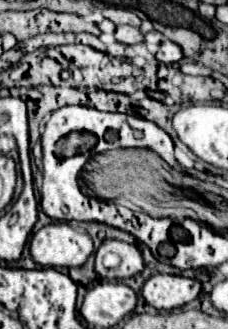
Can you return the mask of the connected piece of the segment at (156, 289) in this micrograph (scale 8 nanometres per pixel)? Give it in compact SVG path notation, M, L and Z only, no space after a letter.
M155 274L151 276L143 288L141 294L147 304L151 304L157 310L171 310L179 308L191 300L195 300L201 294L203 286L197 278L185 278L175 274Z

